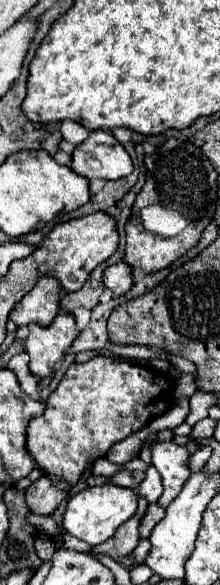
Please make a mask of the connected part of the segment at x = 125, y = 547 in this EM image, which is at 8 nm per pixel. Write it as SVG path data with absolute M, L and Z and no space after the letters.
M135 515L135 517L127 519L127 521L115 531L115 535L113 535L111 539L107 539L105 543L101 543L101 545L95 547L95 553L103 553L103 555L109 555L109 557L113 557L113 559L131 553L131 551L137 547L139 539L141 539L139 527L141 527L141 515Z

